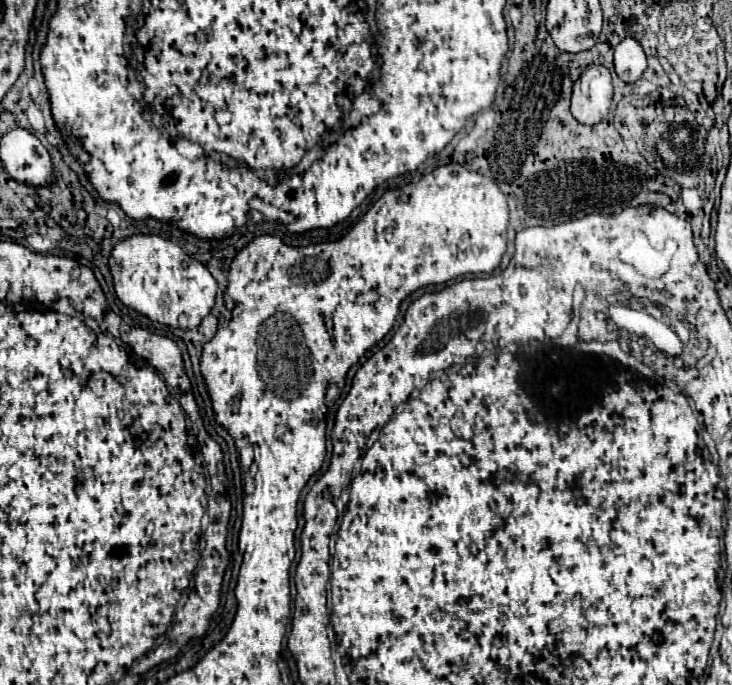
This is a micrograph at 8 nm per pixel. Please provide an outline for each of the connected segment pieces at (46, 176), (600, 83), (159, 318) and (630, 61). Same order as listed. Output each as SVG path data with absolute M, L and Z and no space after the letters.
M23 128L7 132L1 140L1 160L7 174L31 186L43 186L53 180L53 166L49 152Z
M587 66L579 80L573 84L571 112L577 122L595 126L607 114L613 100L611 74L605 66Z
M139 234L119 242L111 251L109 268L117 298L126 307L171 328L197 328L215 304L217 282L209 270L161 236Z
M625 38L615 46L615 72L623 82L627 84L637 82L645 68L647 68L645 52L637 40Z

